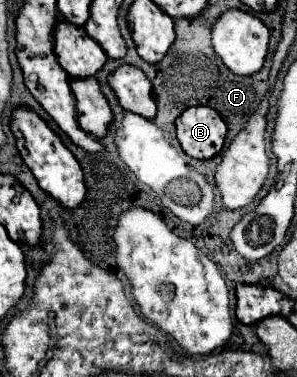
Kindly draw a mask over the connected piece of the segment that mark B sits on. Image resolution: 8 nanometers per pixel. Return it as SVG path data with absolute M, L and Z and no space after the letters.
M189 107L177 119L177 139L183 151L195 159L213 159L221 153L227 123L211 107Z

